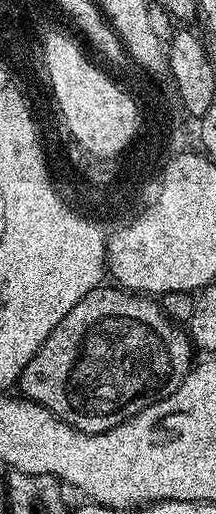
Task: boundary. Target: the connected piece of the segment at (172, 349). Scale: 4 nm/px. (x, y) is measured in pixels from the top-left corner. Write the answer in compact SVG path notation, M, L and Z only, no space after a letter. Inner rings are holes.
M116 291L94 293L58 327L55 333L50 332L40 351L20 373L18 390L29 402L45 406L54 416L87 434L114 428L150 403L170 396L194 366L194 343L187 329L171 320L163 307L148 296L132 299Z

